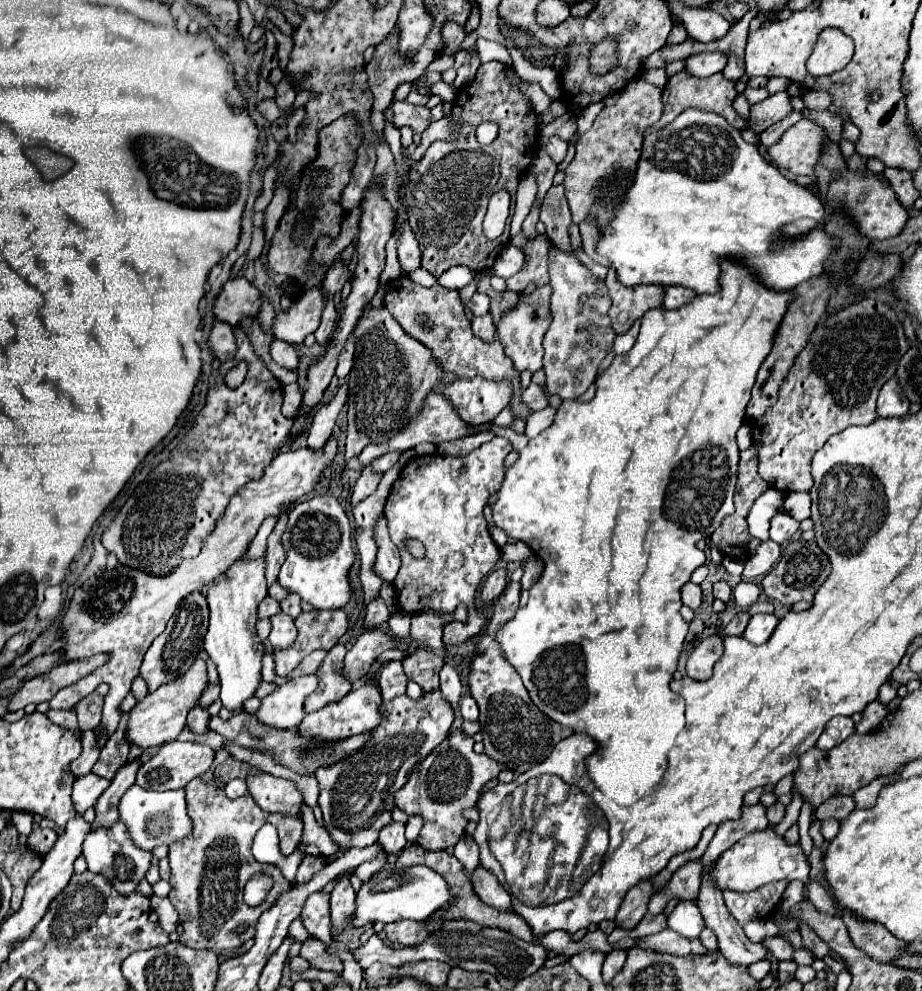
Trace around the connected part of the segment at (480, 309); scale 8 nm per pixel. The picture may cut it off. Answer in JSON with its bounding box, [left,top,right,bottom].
[469,293,489,315]

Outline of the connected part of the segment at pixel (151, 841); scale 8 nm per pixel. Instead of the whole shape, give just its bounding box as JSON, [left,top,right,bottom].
[119,785,191,851]

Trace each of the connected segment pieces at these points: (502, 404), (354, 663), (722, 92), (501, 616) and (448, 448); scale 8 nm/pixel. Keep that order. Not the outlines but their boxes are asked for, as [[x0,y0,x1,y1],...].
[[443,375,511,425],[345,627,397,683],[645,71,747,135],[469,581,573,775],[437,431,495,457]]

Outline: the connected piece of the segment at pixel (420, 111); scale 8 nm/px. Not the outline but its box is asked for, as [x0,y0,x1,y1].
[392,101,429,133]

